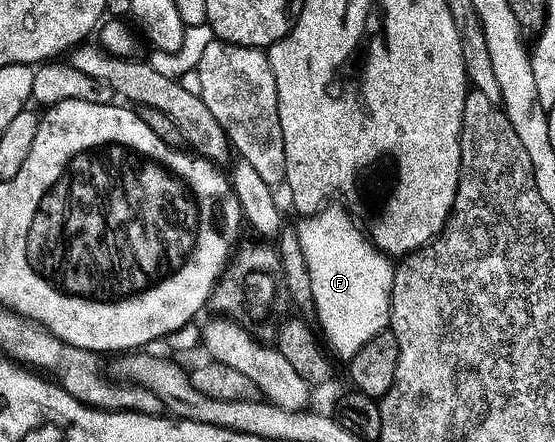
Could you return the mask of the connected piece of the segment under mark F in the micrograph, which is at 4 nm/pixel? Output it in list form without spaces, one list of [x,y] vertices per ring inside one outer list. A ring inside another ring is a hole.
[[[322,209],[304,219],[302,226],[296,227],[299,240],[302,242],[303,253],[311,272],[314,288],[314,304],[316,321],[321,321],[320,331],[325,332],[324,339],[328,342],[334,355],[342,354],[345,360],[352,360],[375,336],[386,333],[390,329],[389,313],[391,312],[391,292],[393,291],[393,275],[395,266],[386,255],[382,254],[367,237],[366,231],[356,226],[354,215],[348,209]]]

